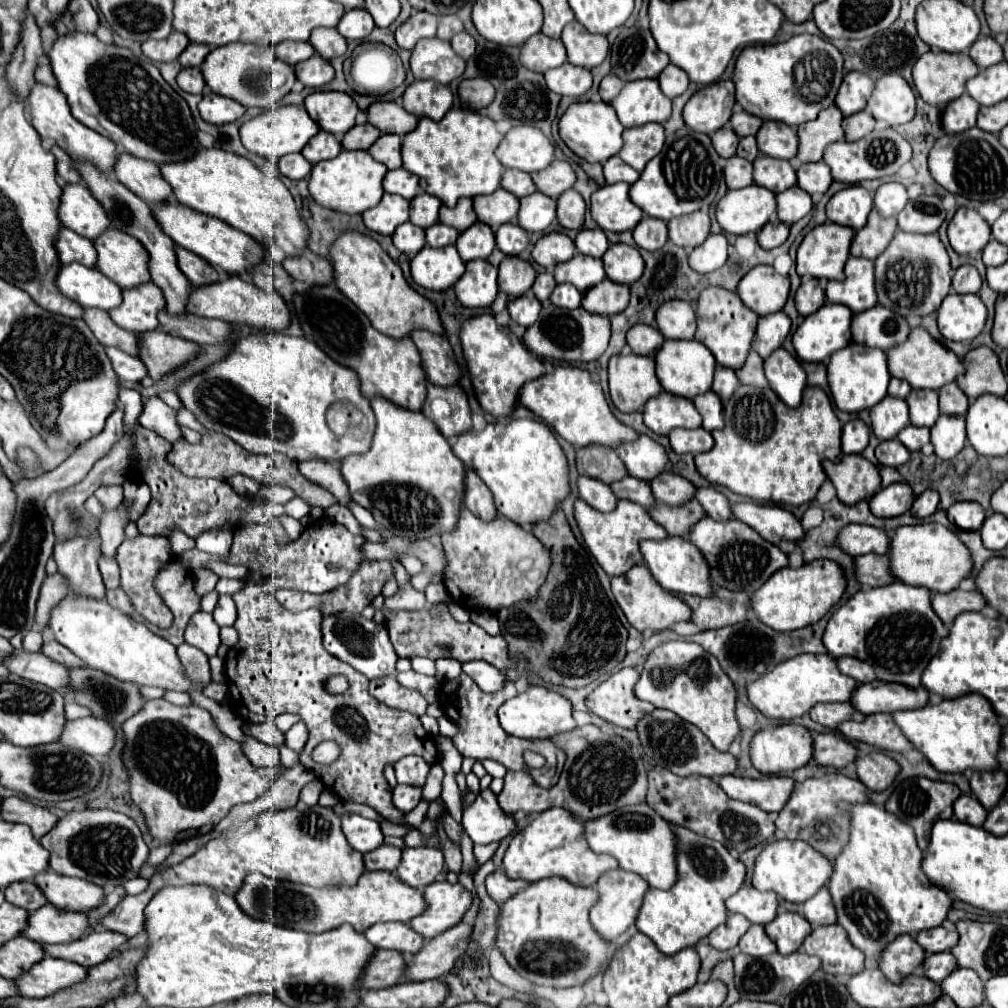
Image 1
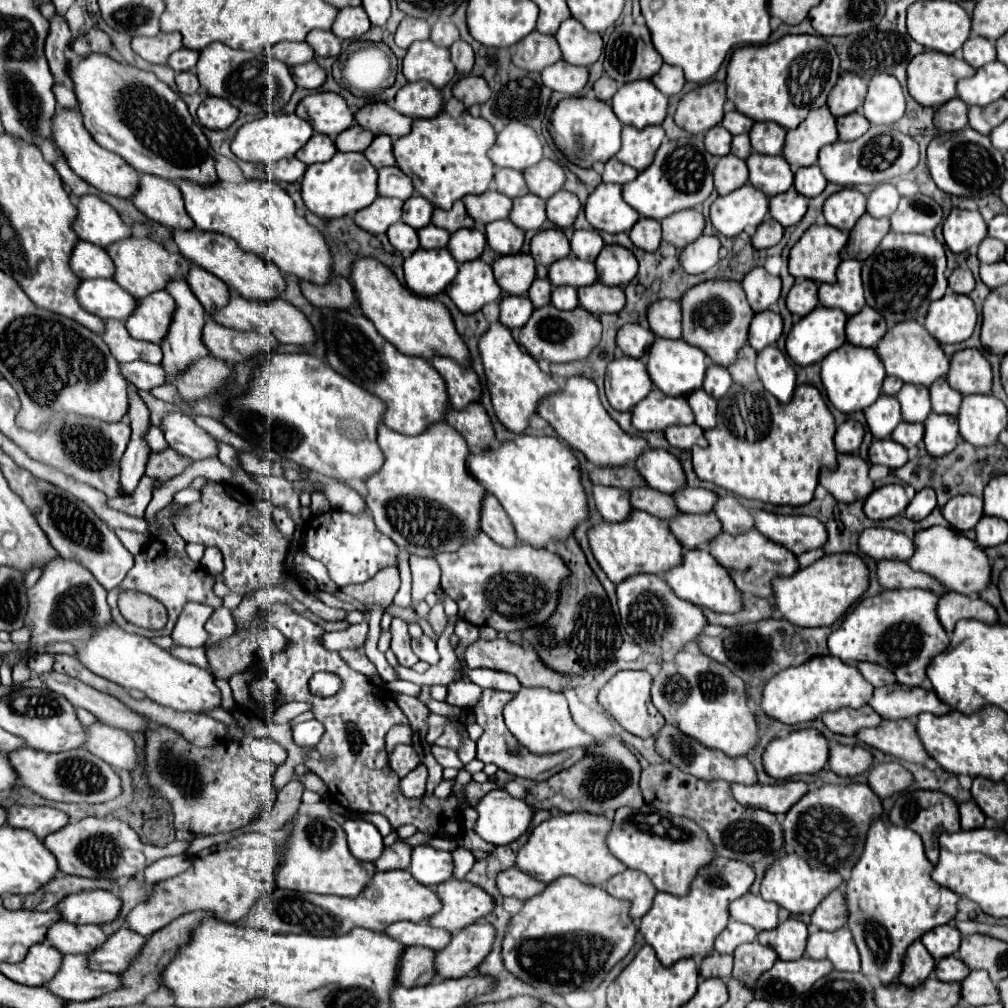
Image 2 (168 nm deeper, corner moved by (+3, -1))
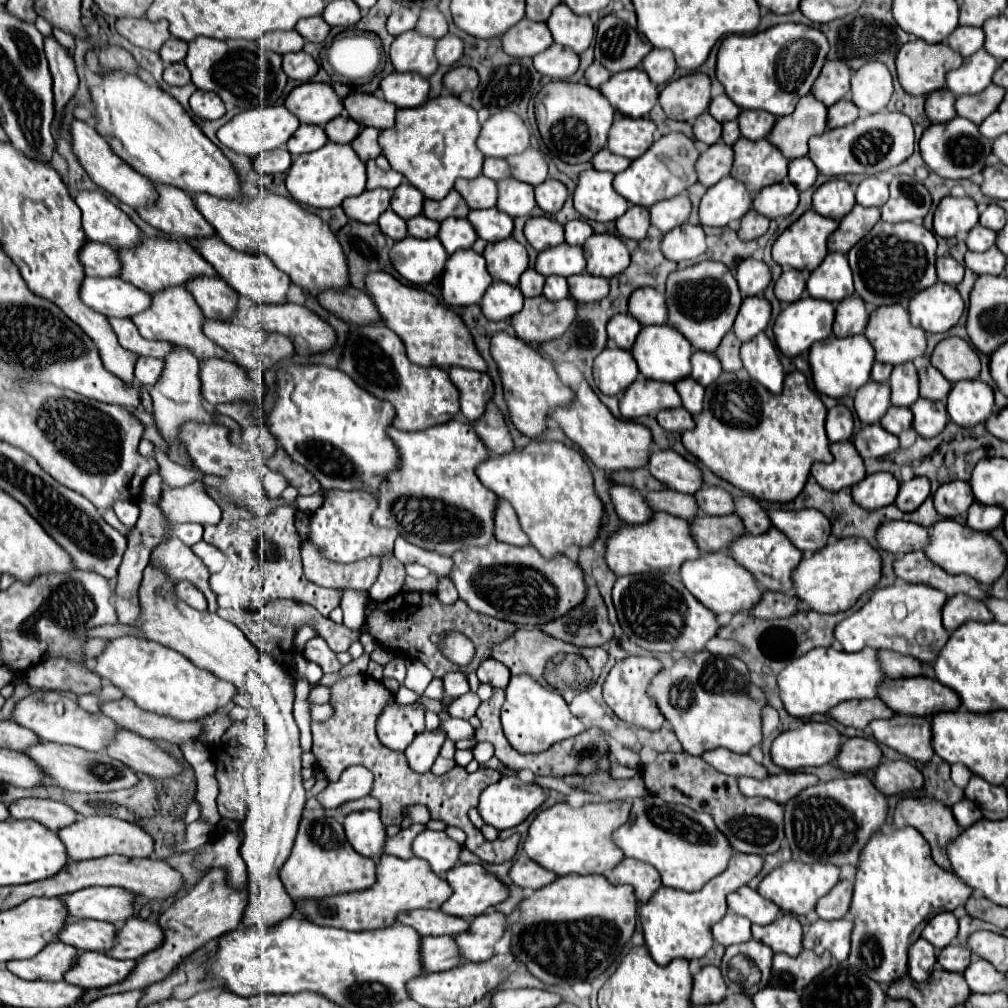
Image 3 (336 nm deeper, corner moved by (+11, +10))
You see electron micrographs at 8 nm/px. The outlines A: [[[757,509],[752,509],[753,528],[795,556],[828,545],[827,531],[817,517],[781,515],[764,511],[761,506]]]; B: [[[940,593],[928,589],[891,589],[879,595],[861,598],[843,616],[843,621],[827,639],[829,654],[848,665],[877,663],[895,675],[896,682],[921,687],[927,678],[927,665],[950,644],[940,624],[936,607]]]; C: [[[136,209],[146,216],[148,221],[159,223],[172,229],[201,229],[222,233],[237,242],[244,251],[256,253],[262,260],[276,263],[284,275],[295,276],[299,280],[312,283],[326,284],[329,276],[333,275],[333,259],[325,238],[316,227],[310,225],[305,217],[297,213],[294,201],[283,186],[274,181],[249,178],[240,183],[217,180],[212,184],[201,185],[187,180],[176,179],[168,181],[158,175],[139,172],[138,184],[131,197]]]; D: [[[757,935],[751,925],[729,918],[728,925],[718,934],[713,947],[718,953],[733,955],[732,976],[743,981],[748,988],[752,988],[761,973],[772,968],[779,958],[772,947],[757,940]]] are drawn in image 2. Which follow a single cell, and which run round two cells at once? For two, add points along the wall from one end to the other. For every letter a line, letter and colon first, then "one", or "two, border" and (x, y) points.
A: one
B: one
C: two, border (173, 181), (181, 193), (185, 211), (195, 227)
D: two, border (756, 940), (741, 943), (733, 951), (733, 954)

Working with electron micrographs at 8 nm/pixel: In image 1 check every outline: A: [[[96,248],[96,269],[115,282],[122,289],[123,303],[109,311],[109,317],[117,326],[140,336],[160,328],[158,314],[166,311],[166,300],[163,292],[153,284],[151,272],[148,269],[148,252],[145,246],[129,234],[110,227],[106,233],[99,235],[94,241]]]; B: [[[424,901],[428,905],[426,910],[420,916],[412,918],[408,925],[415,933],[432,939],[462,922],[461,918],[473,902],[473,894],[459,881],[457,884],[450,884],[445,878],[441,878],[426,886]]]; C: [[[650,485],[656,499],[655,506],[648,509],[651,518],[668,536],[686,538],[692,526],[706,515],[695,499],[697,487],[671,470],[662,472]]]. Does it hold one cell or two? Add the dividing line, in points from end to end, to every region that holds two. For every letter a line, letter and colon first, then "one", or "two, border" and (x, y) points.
A: two, border (152, 281), (146, 281), (135, 287), (122, 289)
B: one
C: two, border (694, 499), (678, 505), (671, 505), (661, 501), (656, 502)

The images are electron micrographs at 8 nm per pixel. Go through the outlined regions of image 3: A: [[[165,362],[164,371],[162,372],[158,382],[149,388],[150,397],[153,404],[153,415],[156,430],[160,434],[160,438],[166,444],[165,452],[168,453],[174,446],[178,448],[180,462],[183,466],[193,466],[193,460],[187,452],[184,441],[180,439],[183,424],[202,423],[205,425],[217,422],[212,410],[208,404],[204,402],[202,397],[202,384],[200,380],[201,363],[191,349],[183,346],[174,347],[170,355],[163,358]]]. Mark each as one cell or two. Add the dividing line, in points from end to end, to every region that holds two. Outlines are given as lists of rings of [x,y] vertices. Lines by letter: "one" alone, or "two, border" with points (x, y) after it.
A: one

